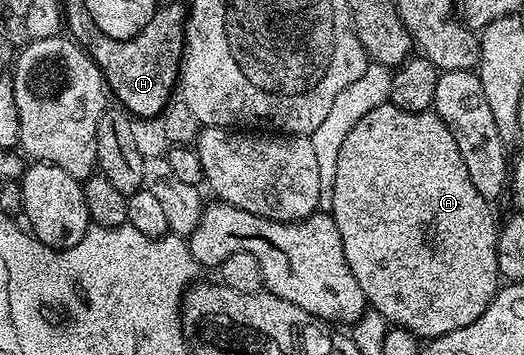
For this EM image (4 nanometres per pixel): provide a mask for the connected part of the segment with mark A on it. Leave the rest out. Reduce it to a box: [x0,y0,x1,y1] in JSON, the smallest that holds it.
[331,103,499,339]

